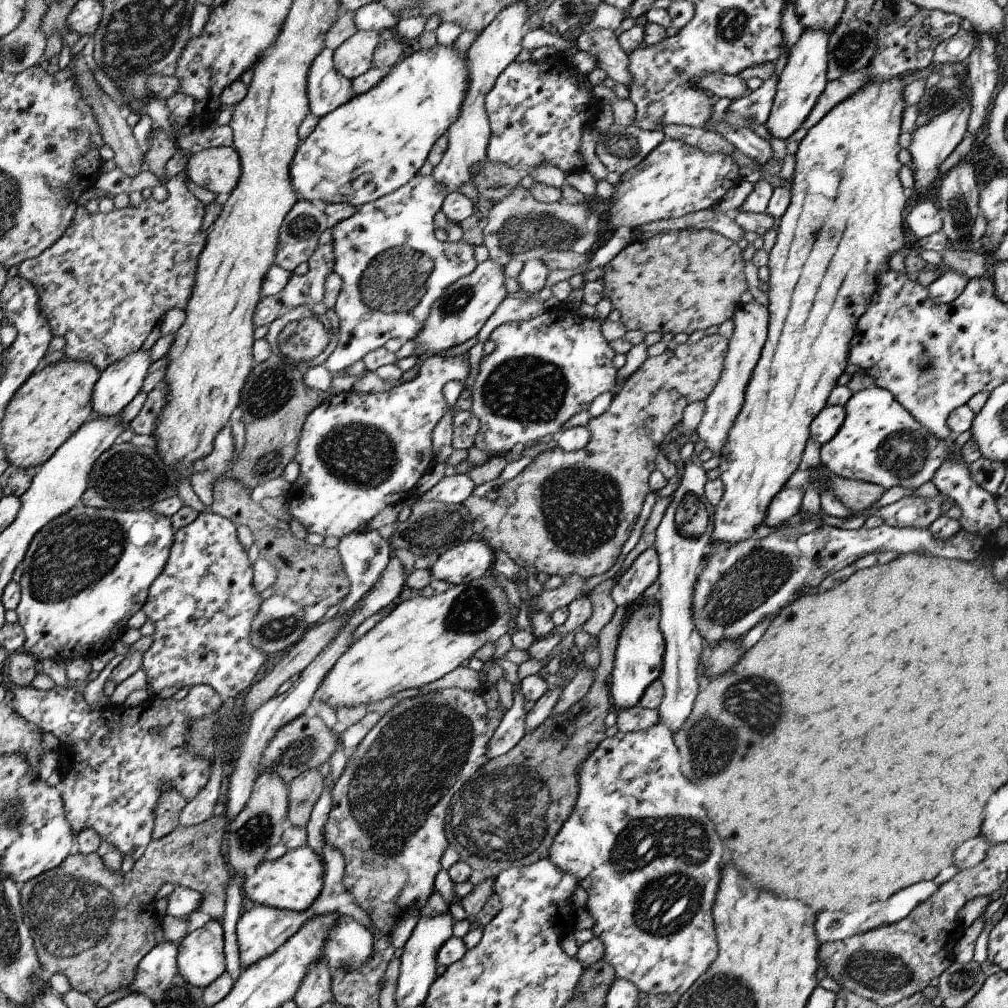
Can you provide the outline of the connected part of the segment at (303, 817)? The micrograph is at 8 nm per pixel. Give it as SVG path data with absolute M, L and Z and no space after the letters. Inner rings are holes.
M318 769L303 772L289 784L291 802L288 803L287 818L294 827L304 829L310 822L311 812L323 792L323 778Z

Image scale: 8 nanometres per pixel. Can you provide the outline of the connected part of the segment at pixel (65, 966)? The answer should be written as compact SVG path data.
M153 838L145 854L134 863L132 870L126 874L122 874L121 871L109 871L104 866L103 859L101 856L98 856L97 852L90 853L89 855L79 852L75 855L68 856L68 860L63 860L58 868L43 872L42 875L35 876L34 879L30 879L27 883L20 886L19 895L23 910L23 919L29 926L34 946L43 968L44 978L50 978L56 973L62 973L69 978L72 989L76 989L78 992L82 992L82 994L87 994L95 1003L98 1003L103 996L129 986L135 979L136 974L138 974L140 962L150 954L154 948L154 944L157 944L156 940L154 940L154 918L157 918L157 910L156 906L154 906L154 894L156 894L158 888L160 888L164 882L168 882L170 876L172 876L170 868L158 868L156 854L160 854L160 852L158 852L160 846L162 846L162 841L157 841Z

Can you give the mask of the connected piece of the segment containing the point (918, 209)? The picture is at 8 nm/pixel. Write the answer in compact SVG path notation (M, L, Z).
M925 196L910 204L904 216L908 228L918 239L930 236L941 230L943 218L936 205L936 199L925 200Z

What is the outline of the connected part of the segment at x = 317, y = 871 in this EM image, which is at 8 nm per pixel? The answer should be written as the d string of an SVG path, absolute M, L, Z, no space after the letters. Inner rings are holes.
M308 846L288 849L282 856L273 861L264 861L256 867L255 873L248 875L241 888L244 897L256 905L261 904L285 911L303 911L319 898L323 890L325 864Z

